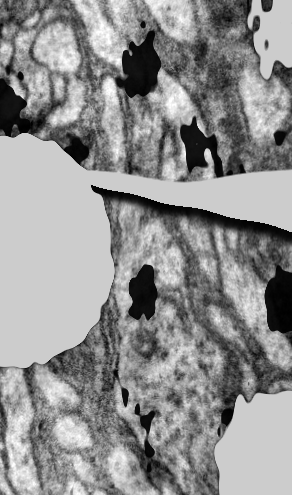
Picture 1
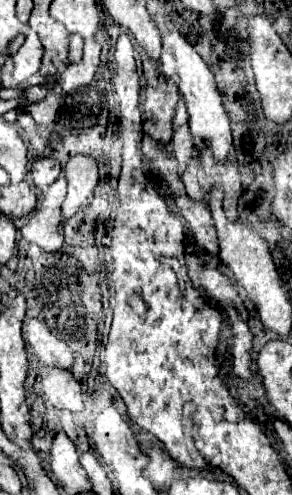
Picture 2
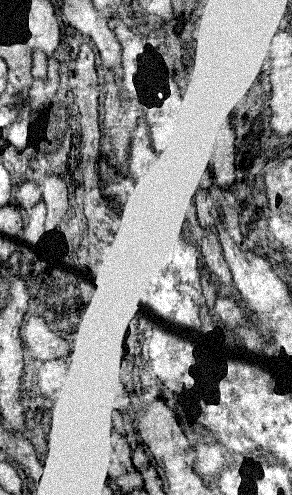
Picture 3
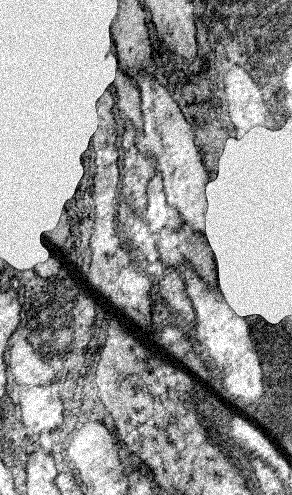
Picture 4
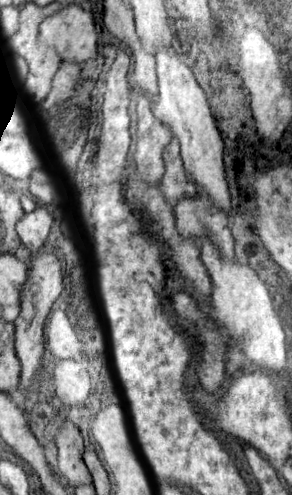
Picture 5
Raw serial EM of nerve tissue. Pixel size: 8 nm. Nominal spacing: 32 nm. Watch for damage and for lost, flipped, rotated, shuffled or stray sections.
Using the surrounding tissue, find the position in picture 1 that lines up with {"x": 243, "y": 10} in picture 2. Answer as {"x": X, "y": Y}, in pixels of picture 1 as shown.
{"x": 226, "y": 35}

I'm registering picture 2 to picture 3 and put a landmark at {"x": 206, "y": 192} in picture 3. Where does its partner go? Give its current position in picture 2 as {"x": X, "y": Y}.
{"x": 198, "y": 171}

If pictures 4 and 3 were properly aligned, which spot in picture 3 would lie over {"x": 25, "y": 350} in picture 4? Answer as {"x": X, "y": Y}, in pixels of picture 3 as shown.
{"x": 38, "y": 325}

